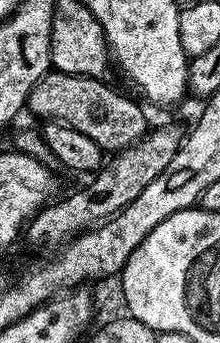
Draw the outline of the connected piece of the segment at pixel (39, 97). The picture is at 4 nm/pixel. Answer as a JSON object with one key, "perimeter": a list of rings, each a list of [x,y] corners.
{"perimeter":[[[50,71],[35,83],[27,102],[28,112],[45,121],[59,121],[83,131],[83,135],[95,139],[102,151],[126,149],[144,137],[151,128],[145,113],[129,97],[112,89],[101,77],[71,75]]]}

